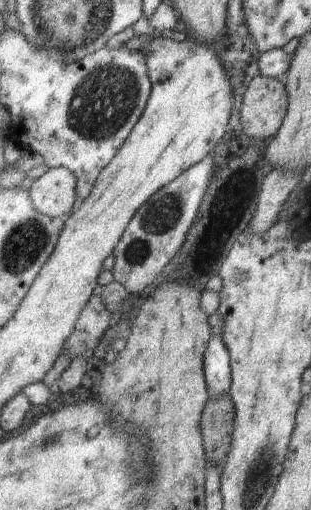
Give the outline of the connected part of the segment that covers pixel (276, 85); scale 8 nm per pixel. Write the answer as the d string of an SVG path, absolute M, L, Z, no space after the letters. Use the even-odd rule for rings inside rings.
M258 74L243 96L241 124L246 135L256 139L274 138L287 117L289 93L285 80Z

